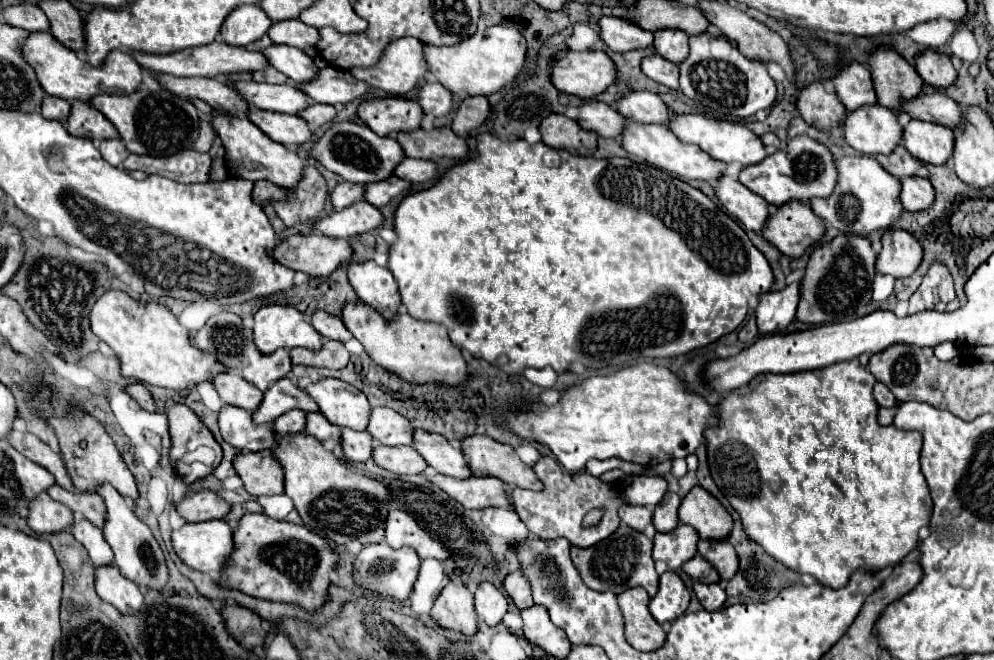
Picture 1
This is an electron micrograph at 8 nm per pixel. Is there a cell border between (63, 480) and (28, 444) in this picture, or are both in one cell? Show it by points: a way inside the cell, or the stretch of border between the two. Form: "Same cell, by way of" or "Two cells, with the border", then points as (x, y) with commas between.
Same cell, by way of (59, 476)

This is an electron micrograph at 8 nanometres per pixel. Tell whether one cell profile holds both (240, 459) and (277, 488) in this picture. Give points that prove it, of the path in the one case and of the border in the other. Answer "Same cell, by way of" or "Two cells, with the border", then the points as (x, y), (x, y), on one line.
Same cell, by way of (258, 473)

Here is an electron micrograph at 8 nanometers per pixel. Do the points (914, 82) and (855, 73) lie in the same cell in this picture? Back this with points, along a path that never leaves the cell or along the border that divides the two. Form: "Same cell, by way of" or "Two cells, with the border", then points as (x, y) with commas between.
Two cells, with the border (868, 66), (871, 71), (873, 84), (875, 85), (878, 103)

